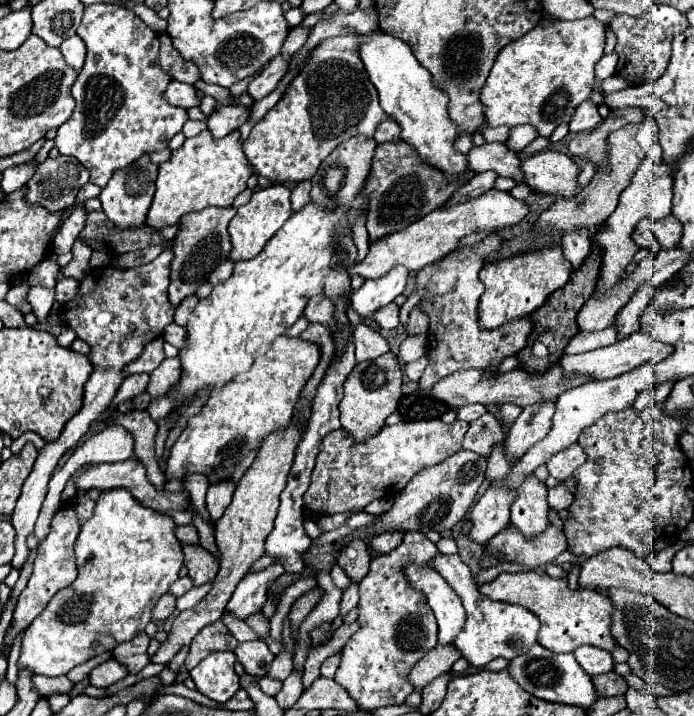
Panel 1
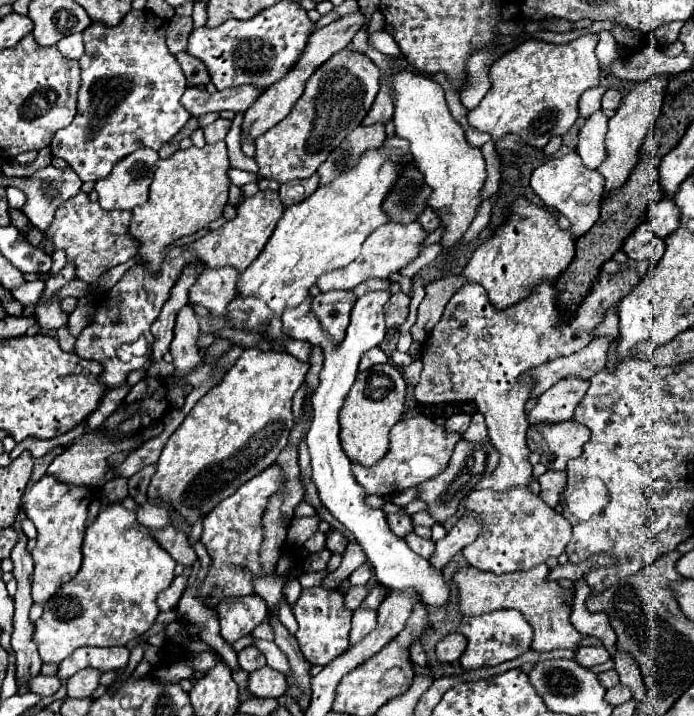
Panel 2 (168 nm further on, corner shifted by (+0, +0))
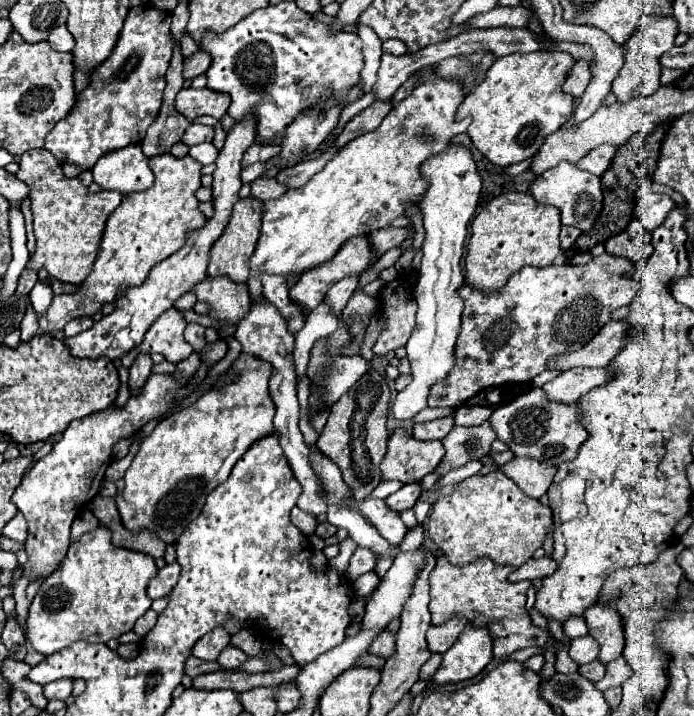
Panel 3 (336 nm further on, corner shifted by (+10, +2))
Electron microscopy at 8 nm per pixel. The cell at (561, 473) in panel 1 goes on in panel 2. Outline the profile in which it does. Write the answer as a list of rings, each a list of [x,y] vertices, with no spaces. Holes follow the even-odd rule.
[[[575,420],[557,424],[539,422],[527,430],[527,446],[531,452],[541,454],[541,462],[549,470],[565,470],[567,462],[581,454],[591,430]]]

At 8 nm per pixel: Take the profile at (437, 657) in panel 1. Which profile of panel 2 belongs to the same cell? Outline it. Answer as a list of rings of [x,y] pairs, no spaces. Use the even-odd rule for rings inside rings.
[[[447,634],[439,644],[437,644],[437,658],[441,662],[453,662],[453,660],[459,660],[461,654],[465,652],[467,648],[467,638],[463,634]]]

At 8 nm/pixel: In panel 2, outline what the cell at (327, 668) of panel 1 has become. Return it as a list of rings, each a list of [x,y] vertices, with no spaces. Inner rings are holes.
[[[357,608],[353,612],[353,628],[351,628],[351,644],[359,642],[359,638],[363,638],[365,634],[369,634],[369,630],[375,628],[377,622],[377,614],[369,608]]]

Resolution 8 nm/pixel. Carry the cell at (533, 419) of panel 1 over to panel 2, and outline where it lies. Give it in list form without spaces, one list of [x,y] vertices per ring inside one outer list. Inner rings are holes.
[[[563,378],[537,400],[537,406],[529,412],[529,422],[563,422],[571,420],[575,408],[583,400],[589,388],[589,380],[581,378]]]

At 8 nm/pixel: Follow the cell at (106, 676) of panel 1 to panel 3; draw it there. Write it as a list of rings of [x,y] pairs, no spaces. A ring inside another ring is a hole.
[[[61,678],[61,680],[49,682],[49,684],[45,684],[45,690],[43,690],[47,700],[53,700],[53,698],[67,700],[71,696],[71,692],[73,692],[73,680],[71,678]]]

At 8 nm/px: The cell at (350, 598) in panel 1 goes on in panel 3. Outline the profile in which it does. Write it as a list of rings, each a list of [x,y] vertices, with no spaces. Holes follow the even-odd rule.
[[[357,548],[351,562],[349,562],[349,568],[347,568],[347,576],[351,580],[357,580],[361,574],[365,572],[371,572],[375,568],[375,556],[373,552],[369,552],[367,548]]]

